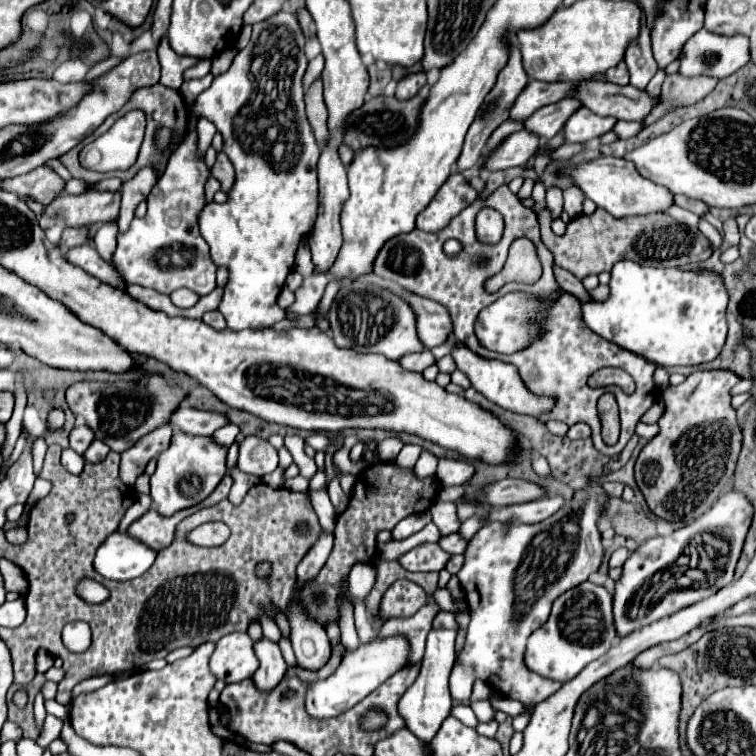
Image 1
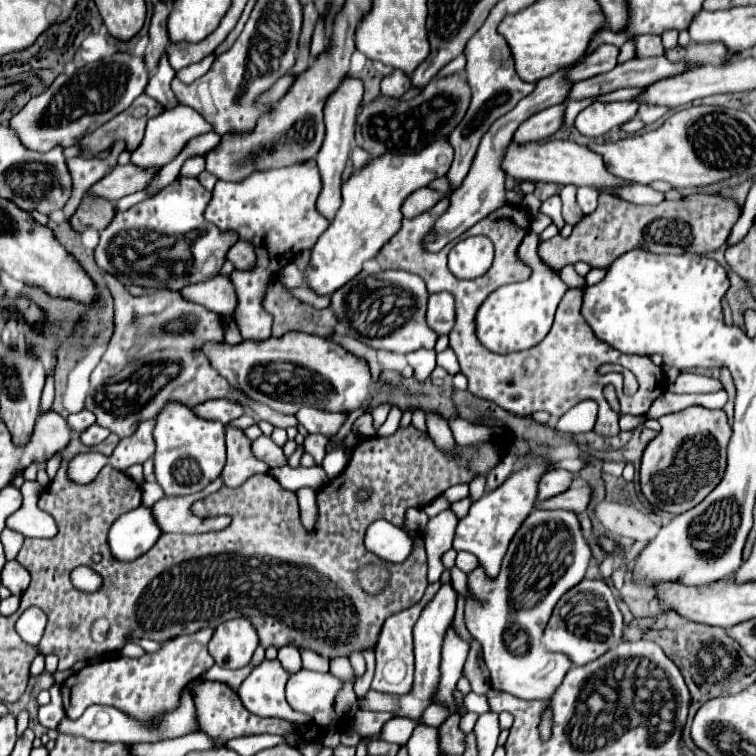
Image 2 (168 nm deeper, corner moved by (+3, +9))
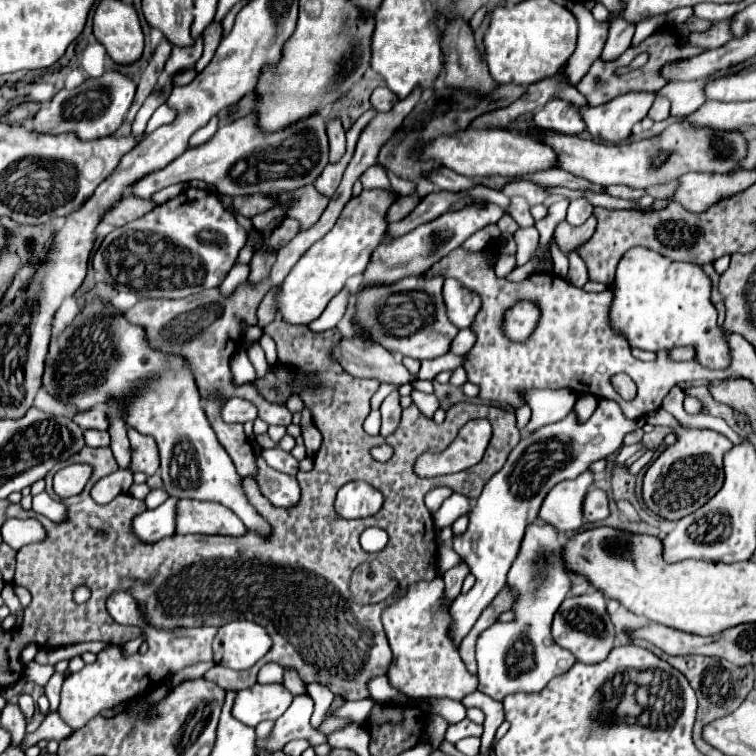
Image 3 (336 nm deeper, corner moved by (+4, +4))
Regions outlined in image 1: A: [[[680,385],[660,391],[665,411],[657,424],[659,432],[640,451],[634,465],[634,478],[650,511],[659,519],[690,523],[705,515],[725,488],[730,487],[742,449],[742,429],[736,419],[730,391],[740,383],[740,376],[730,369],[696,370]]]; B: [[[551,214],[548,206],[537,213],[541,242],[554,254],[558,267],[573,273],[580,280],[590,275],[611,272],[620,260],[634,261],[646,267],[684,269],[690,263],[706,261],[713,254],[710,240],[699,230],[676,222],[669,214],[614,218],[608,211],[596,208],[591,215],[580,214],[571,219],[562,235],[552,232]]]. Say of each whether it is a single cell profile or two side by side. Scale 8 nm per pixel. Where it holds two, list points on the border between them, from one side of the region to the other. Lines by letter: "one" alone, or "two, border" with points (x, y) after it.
A: one
B: one

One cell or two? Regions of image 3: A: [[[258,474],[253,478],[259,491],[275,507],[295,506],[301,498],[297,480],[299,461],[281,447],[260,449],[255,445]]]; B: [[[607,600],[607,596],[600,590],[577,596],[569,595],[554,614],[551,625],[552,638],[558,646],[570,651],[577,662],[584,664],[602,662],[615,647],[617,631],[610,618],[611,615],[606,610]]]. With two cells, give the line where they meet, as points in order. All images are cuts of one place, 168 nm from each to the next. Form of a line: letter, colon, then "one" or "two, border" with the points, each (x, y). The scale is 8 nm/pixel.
A: two, border (261, 450), (260, 457), (269, 466), (283, 473), (296, 476)
B: one

